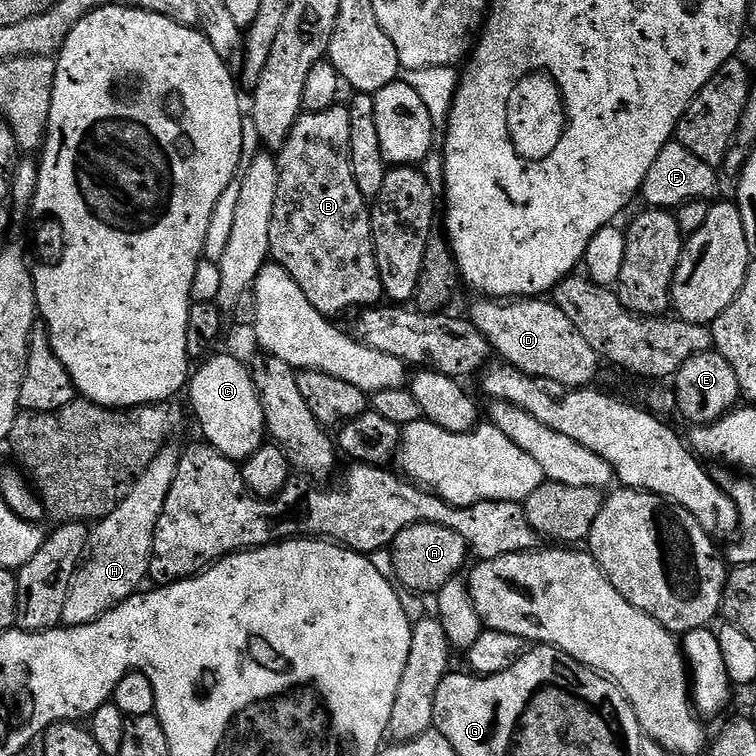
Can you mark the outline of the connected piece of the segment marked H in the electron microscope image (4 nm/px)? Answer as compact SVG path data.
M179 447L163 448L158 458L154 458L154 462L150 462L150 466L146 466L144 473L137 478L130 494L126 494L120 505L91 529L88 551L80 561L80 567L77 568L66 594L61 625L77 628L94 622L102 614L114 610L141 591L143 584L140 583L149 579L148 567L154 546L154 530L158 526L162 506L166 506L166 494L170 494L170 486L174 486L180 454Z

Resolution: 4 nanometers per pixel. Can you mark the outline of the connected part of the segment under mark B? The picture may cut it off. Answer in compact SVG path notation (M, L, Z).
M339 103L330 110L304 112L300 115L294 122L294 130L290 130L284 147L279 149L276 165L278 166L278 198L274 198L274 218L270 222L271 259L281 264L286 274L290 274L290 278L294 278L298 286L302 286L302 294L310 298L310 306L314 306L314 310L318 310L323 316L337 318L336 316L342 315L343 312L355 313L357 310L377 307L385 299L384 287L382 278L378 274L378 262L372 241L372 210L362 190L358 190L358 182L354 182L354 166L350 162L350 114L347 107Z

